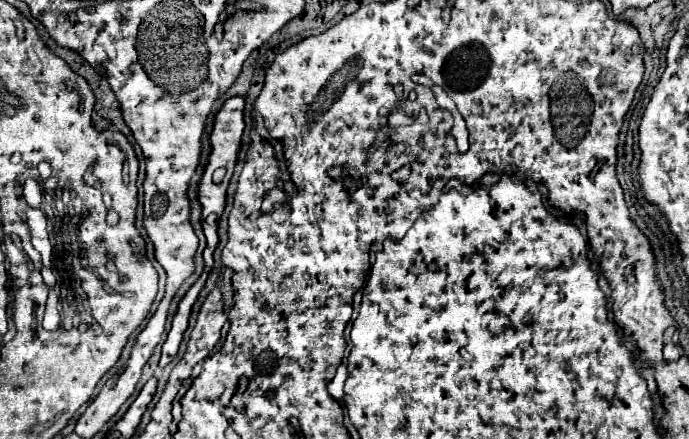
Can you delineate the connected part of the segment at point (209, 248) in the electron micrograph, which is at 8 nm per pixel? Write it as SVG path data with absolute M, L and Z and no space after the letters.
M204 226L204 234L206 234L206 250L204 250L204 260L206 260L206 268L212 266L212 254L218 246L218 228L216 226Z

